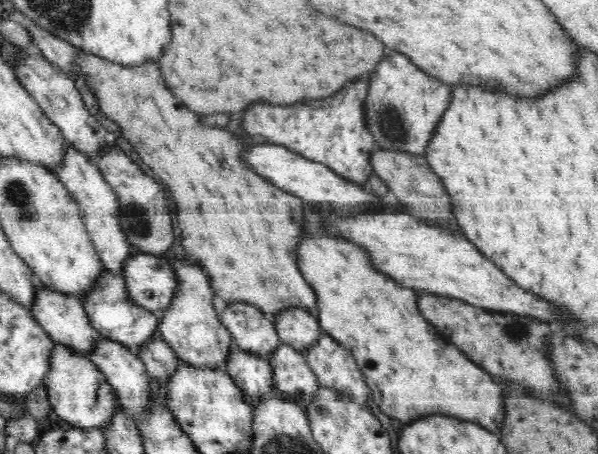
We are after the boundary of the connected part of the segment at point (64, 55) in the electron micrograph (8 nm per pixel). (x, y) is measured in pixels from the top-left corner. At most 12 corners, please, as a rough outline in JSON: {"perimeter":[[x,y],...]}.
{"perimeter":[[38,25],[27,31],[44,57],[64,71],[73,70],[75,52]]}

